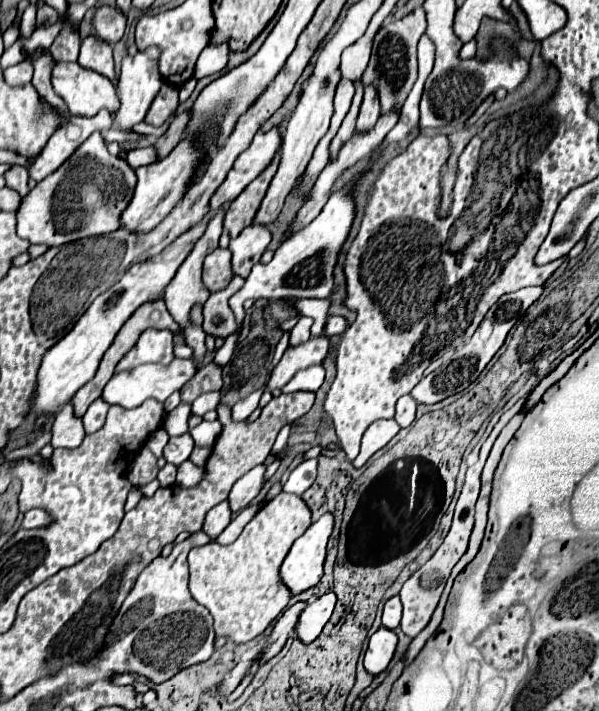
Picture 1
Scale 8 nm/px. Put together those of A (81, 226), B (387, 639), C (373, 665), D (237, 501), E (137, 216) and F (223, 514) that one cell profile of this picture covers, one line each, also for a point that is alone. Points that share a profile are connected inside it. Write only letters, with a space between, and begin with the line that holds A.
A
B C
D
E
F

